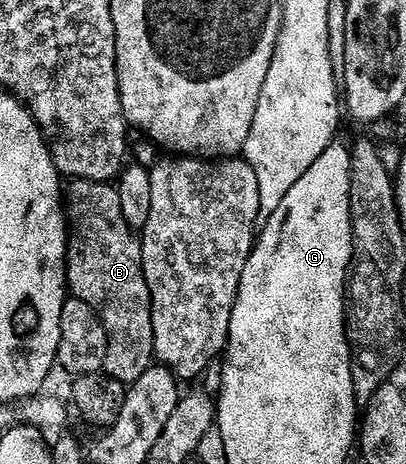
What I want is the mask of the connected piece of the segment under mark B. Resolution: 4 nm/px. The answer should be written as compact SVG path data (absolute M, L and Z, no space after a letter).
M70 180L67 185L67 228L69 230L69 255L65 259L65 272L67 274L67 289L72 296L77 297L83 303L87 303L97 312L97 318L103 323L107 331L109 346L107 347L107 359L103 370L105 376L115 379L125 386L131 386L143 375L143 371L152 369L155 364L155 327L153 326L153 304L151 303L151 291L147 287L147 279L143 271L143 255L141 254L141 242L138 234L123 219L123 206L119 203L119 195L112 184L104 181L78 181Z

